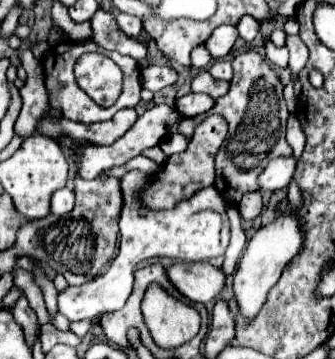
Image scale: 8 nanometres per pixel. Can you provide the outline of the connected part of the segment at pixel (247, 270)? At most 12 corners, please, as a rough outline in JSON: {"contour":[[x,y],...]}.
{"contour":[[294,215],[248,241],[234,271],[234,299],[252,321],[304,235]]}

